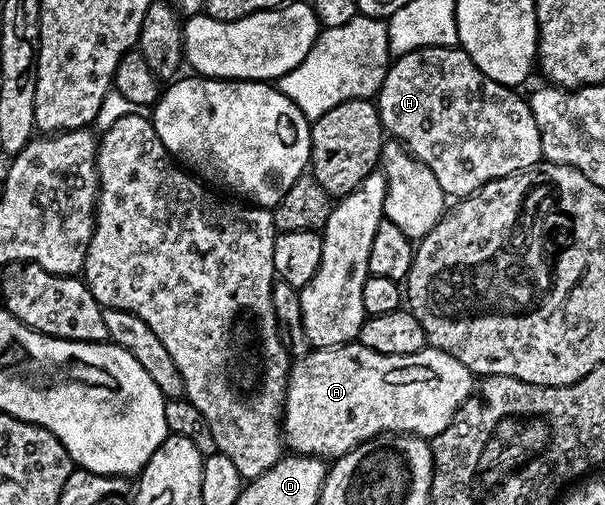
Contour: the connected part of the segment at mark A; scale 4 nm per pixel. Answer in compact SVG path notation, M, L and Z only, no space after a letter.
M352 342L350 344L338 344L336 348L317 348L308 351L306 356L300 356L291 365L291 373L287 376L287 397L283 403L283 435L285 444L292 453L300 456L317 456L320 458L338 458L347 452L352 452L357 446L361 446L367 440L374 440L375 437L384 434L394 434L397 432L409 432L412 436L422 436L424 438L433 438L441 434L451 425L455 415L459 412L459 407L472 396L476 391L476 377L457 358L445 354L441 350L433 347L423 348L420 352L405 354L404 356L390 356L381 354L377 350L367 348L365 345Z

